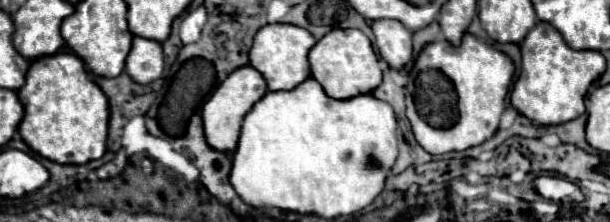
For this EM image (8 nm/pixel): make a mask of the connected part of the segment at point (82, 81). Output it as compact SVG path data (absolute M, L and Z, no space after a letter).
M56 53L32 61L24 89L18 89L18 97L24 105L24 119L18 131L34 153L62 165L82 165L104 155L110 115L108 99L88 79L80 57Z

